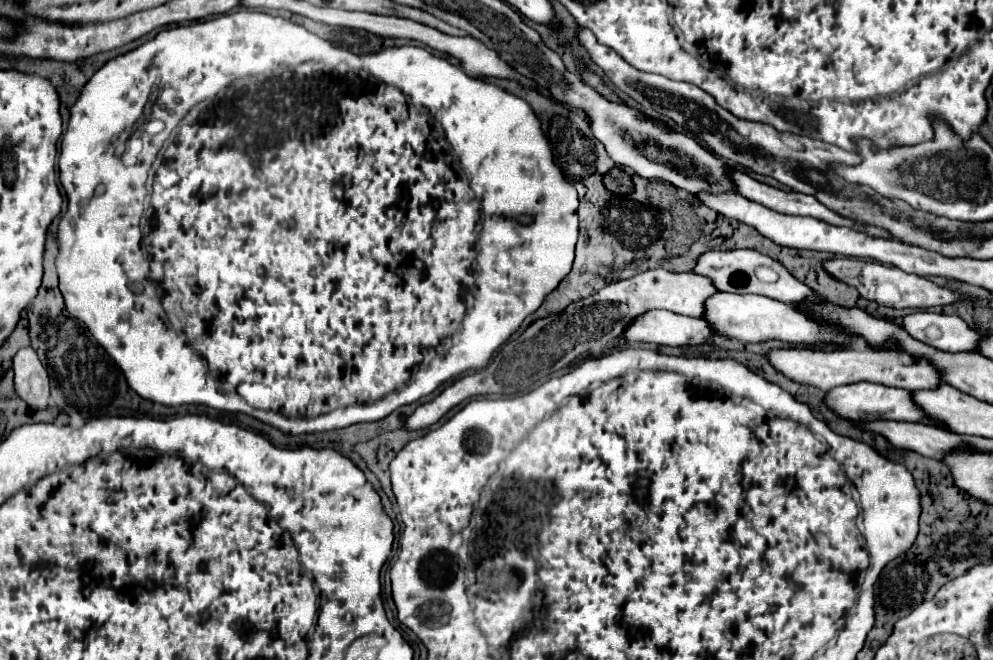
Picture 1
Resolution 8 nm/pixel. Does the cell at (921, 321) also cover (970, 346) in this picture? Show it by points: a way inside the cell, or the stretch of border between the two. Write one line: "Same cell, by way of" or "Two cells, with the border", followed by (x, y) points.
Same cell, by way of (933, 318)

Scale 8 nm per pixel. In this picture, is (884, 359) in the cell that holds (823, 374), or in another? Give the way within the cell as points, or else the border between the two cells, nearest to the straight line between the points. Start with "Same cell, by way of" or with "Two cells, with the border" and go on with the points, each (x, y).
Same cell, by way of (853, 363)

